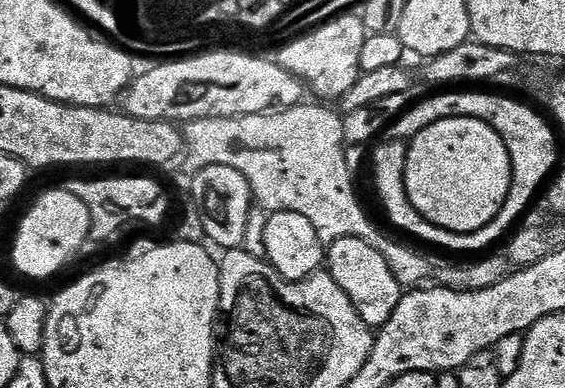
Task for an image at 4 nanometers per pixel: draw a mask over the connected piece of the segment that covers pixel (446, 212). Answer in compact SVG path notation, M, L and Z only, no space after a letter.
M444 118L428 130L420 130L406 149L406 189L412 206L443 233L475 232L498 219L498 211L506 207L510 193L512 169L510 155L496 130L476 118Z

